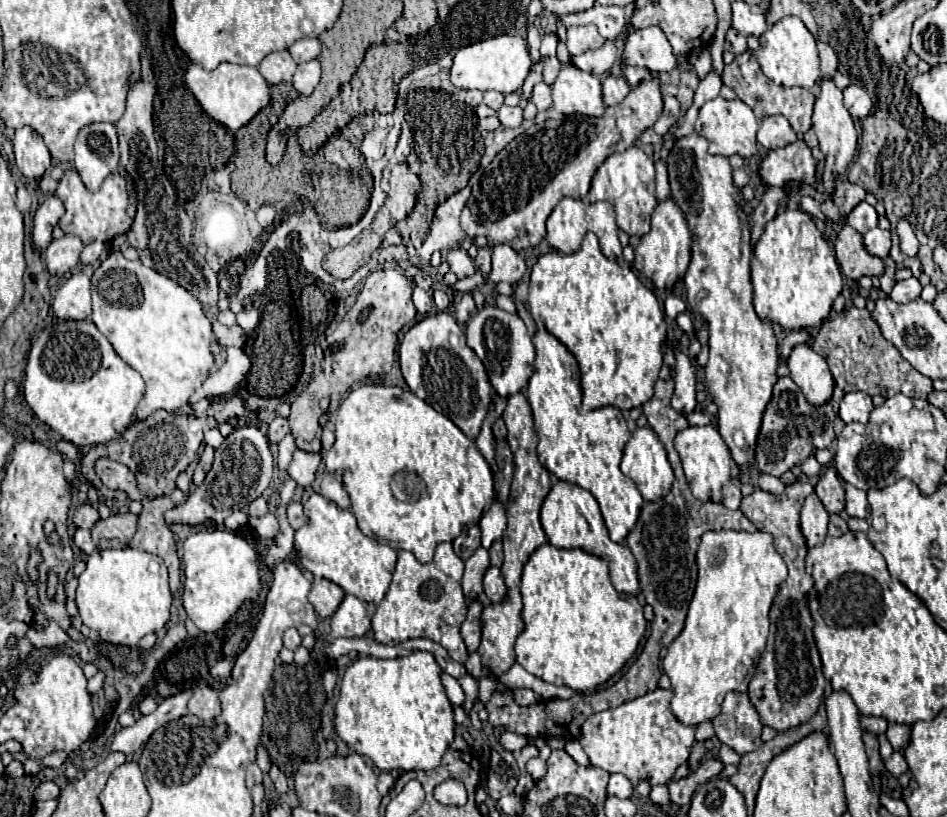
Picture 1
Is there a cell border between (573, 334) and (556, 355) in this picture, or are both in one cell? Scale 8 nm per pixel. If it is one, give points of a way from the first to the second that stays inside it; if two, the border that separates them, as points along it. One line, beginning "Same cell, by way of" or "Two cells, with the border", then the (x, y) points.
Two cells, with the border (540, 326), (546, 328), (548, 333), (551, 333), (558, 341), (561, 341), (566, 346), (566, 349), (576, 357), (579, 372), (581, 373), (582, 404)

